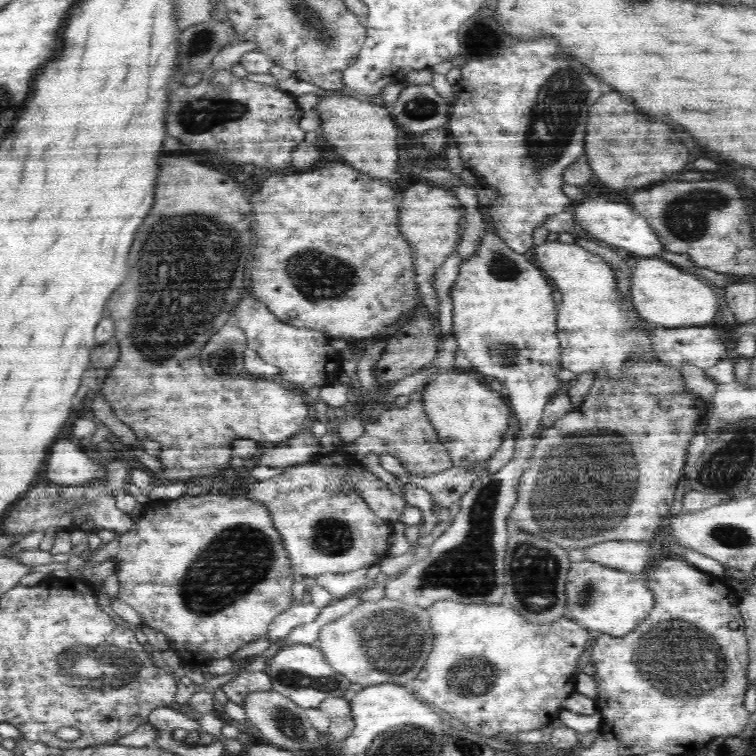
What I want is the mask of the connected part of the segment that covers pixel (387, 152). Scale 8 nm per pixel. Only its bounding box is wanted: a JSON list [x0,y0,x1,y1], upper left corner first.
[318,96,402,182]

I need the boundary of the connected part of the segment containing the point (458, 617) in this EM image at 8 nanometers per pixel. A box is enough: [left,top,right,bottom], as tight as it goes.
[410,600,589,741]

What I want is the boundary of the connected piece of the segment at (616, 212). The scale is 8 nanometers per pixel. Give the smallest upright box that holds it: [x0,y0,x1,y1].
[574,198,664,257]

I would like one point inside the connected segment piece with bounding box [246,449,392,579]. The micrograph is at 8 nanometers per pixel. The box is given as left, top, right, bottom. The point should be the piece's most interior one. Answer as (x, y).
(325, 530)

